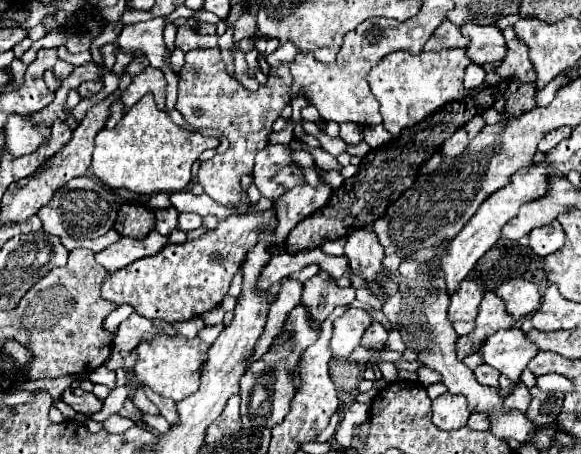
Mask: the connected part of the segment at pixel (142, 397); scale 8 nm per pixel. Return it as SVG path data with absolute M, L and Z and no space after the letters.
M140 387L136 393L134 393L134 397L132 397L132 401L134 401L134 405L142 411L142 413L148 413L148 415L158 415L158 407L146 397L146 393L144 393L144 389Z

